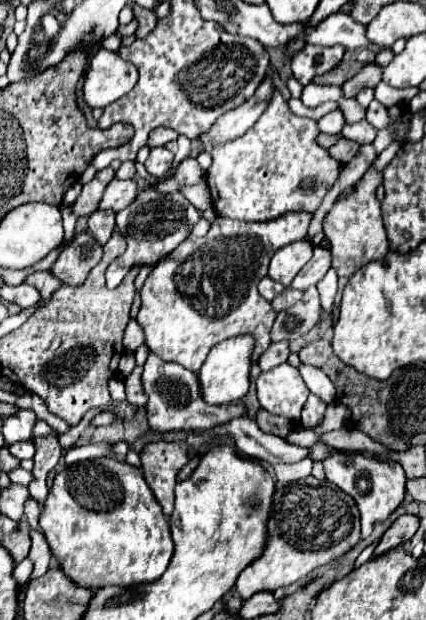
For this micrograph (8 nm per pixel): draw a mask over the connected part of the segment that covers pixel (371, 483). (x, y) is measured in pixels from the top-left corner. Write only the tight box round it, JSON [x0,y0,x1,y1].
[324,452,406,540]

